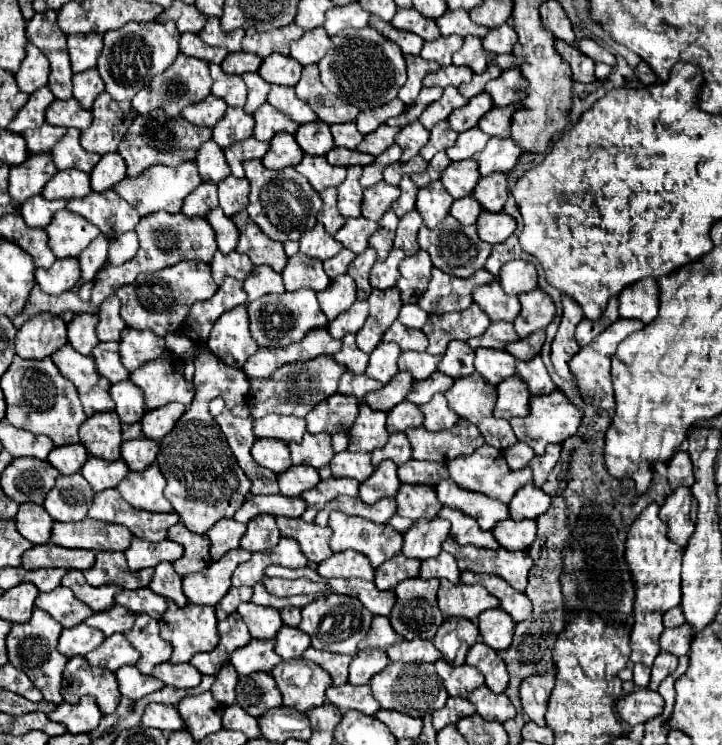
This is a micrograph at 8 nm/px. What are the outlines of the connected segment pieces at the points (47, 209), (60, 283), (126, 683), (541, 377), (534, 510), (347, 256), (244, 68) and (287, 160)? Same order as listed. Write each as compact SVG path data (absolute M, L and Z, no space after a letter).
M34 195L32 199L28 199L26 203L22 203L20 207L20 215L24 217L24 221L28 223L28 227L40 227L44 229L52 215L60 209L66 207L66 201L64 199L58 199L58 201L46 201L42 195Z
M56 259L56 263L48 269L36 269L36 283L48 295L58 295L72 291L80 281L80 263L78 259Z
M126 665L126 667L120 667L116 671L116 679L118 679L118 685L120 685L120 693L122 697L128 697L128 699L142 699L146 697L148 693L154 693L154 691L160 691L164 687L164 683L160 683L156 677L152 675L142 675L136 667L132 665Z
M536 355L534 359L530 359L526 363L518 361L516 375L520 379L524 379L524 383L528 383L528 391L532 391L532 395L546 395L546 393L552 393L556 389L540 355Z
M528 483L520 491L516 491L512 501L508 503L510 519L514 519L514 521L536 519L538 515L548 511L548 507L550 507L550 495L544 493L542 489L534 487L532 483Z
M342 249L336 257L326 259L326 261L324 261L324 271L326 271L326 275L328 275L330 279L334 279L334 277L338 277L338 275L346 273L346 271L348 271L348 265L352 263L352 259L354 259L354 257L356 257L356 255L354 255L352 251Z
M238 51L238 53L228 53L228 57L224 59L224 63L220 63L220 67L224 69L224 73L242 75L248 71L258 71L260 63L262 63L262 59L258 55Z
M280 133L280 135L274 135L272 141L270 141L270 149L268 153L264 155L262 163L266 169L274 169L274 171L280 171L284 167L294 167L300 163L300 159L304 157L304 153L300 151L300 147L296 145L296 139L294 135L290 133Z

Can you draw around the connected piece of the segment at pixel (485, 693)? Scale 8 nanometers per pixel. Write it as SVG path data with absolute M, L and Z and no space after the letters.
M486 685L478 687L476 691L472 691L468 695L468 701L476 707L476 713L482 719L488 719L488 721L504 723L508 719L514 719L514 715L516 715L516 709L510 703L510 699L504 693L494 695Z

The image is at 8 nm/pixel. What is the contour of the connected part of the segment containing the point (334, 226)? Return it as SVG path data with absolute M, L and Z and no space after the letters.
M328 187L320 193L324 205L322 205L322 211L318 215L318 221L324 225L324 229L328 231L328 235L334 235L340 225L344 223L344 217L340 215L340 211L336 209L336 189L334 187Z

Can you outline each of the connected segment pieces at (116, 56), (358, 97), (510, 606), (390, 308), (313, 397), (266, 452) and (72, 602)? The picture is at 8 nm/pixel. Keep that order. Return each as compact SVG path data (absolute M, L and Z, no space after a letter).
M126 23L116 31L104 33L104 49L98 59L100 77L106 83L106 91L116 101L132 99L142 87L146 87L154 75L164 71L180 53L178 51L180 31L174 23Z
M364 27L358 31L352 29L344 29L338 35L332 37L332 47L328 49L328 53L324 55L324 59L318 63L320 67L320 75L322 75L322 83L336 95L340 97L344 103L356 105L360 111L364 109L372 109L372 107L380 107L388 101L392 101L398 95L398 89L404 85L406 81L406 63L404 63L404 55L400 51L400 47L396 47L396 43L392 43L390 39L382 37L376 29L372 27Z
M462 571L460 581L468 583L468 585L480 583L482 587L486 587L494 597L500 599L500 609L504 609L516 623L528 619L530 613L532 613L530 599L524 593L514 591L504 579L500 579L496 575L482 575L482 573L472 573L472 571Z
M396 287L384 291L372 289L368 303L370 303L370 315L362 325L362 329L356 333L356 343L364 353L374 351L374 347L382 341L384 331L394 323L402 307L400 291L396 291Z
M320 355L316 359L304 361L304 363L290 363L280 367L272 377L268 379L250 379L250 393L248 393L248 409L250 417L258 419L268 413L276 415L294 415L294 417L306 417L310 409L326 399L328 395L334 395L338 391L338 381L342 373L346 371L344 365L336 363L330 355Z
M256 439L252 445L252 457L258 465L274 471L276 475L284 473L292 465L288 445L276 439Z
M56 587L54 591L40 593L36 607L50 613L62 627L76 627L92 615L92 609L86 603L80 603L68 587Z

